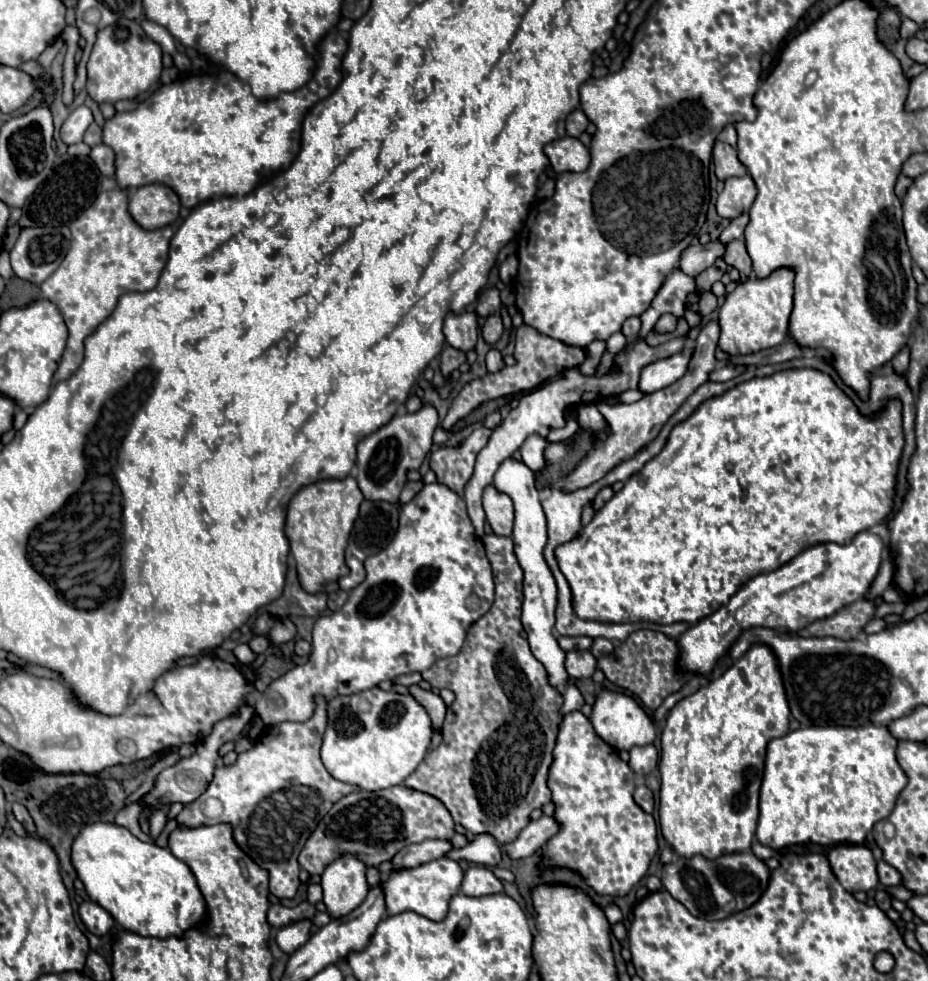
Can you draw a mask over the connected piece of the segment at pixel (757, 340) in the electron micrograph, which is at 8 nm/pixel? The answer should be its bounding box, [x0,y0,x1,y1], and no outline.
[718,269,794,355]

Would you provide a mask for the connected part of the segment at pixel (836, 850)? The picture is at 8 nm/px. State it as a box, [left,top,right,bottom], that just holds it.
[828,845,878,893]

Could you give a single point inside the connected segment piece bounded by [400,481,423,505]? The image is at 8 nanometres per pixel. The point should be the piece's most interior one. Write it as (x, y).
(411, 489)

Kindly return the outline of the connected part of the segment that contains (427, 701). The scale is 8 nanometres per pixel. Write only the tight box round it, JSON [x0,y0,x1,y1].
[410,685,446,731]

